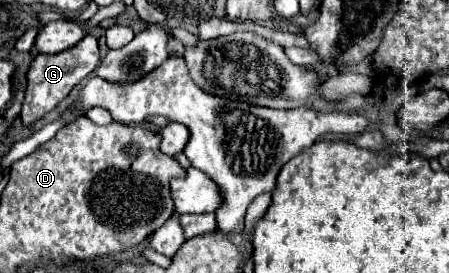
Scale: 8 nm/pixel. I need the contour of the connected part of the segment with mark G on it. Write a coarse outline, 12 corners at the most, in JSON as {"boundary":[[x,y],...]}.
{"boundary":[[86,34],[60,54],[38,54],[22,102],[24,126],[48,114],[100,64]]}

